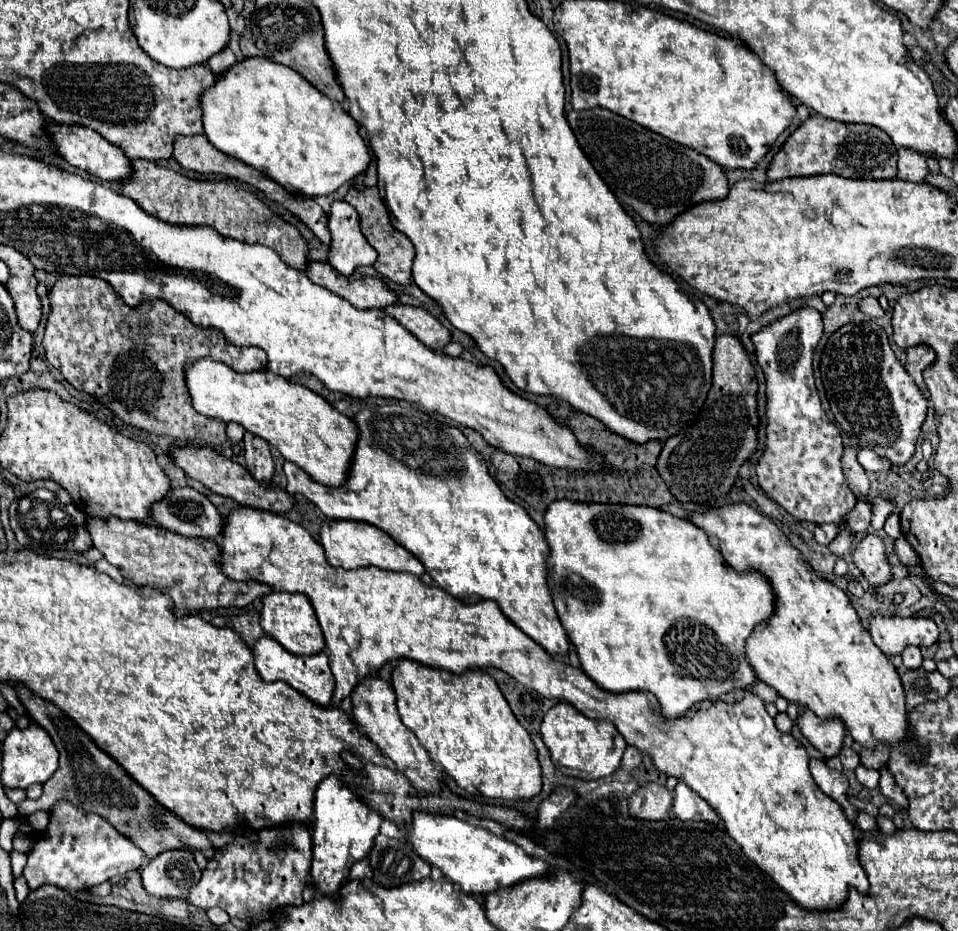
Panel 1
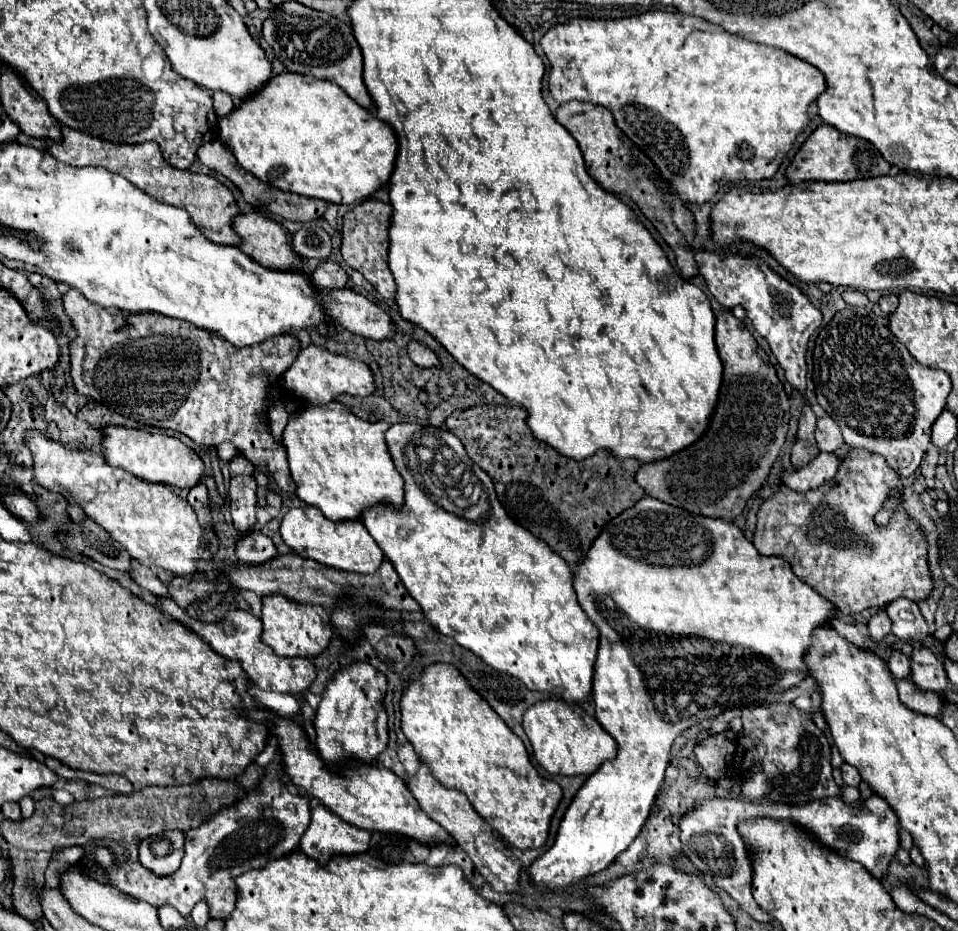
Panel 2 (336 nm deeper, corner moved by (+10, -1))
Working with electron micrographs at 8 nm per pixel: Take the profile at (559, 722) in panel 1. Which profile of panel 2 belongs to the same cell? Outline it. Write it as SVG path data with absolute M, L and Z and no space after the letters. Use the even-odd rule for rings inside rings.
M547 699L529 707L523 715L523 729L531 741L537 763L549 773L591 775L603 761L613 759L617 753L615 739L601 723L581 705L563 699Z

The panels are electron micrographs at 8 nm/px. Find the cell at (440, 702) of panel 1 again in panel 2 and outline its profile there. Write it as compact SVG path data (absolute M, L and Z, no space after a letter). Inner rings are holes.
M433 663L425 667L415 681L409 683L401 699L401 729L419 759L429 765L433 777L443 787L459 789L461 793L465 793L483 821L487 821L491 829L497 831L507 843L521 851L545 845L551 817L563 797L561 787L535 771L521 739L503 723L503 719L489 707L489 703L481 695L473 693L455 665Z

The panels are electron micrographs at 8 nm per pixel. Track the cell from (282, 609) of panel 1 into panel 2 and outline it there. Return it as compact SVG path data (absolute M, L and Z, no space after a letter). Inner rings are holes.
M283 595L263 597L263 643L269 645L279 657L317 657L333 639L331 615L313 605L289 601Z

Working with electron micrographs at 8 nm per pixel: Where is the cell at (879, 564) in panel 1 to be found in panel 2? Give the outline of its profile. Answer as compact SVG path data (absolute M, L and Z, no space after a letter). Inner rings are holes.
M849 449L841 459L839 469L833 481L821 485L821 489L811 489L809 493L797 493L789 487L779 487L779 491L765 499L757 513L757 529L753 535L753 545L763 555L779 555L787 563L791 563L793 573L805 581L819 595L827 597L837 605L837 609L845 614L860 613L869 607L883 607L891 601L905 597L911 601L923 601L931 597L933 591L933 575L929 571L927 551L929 543L921 527L905 513L903 497L899 499L897 513L893 513L893 521L889 525L873 523L877 511L883 509L883 503L891 495L891 491L903 493L901 477L889 467L885 457L879 453L869 453L867 449Z

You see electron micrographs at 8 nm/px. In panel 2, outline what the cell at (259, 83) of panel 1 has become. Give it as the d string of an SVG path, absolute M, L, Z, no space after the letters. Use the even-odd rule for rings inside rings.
M299 73L275 75L257 95L243 101L231 117L219 119L219 137L227 141L239 165L261 181L283 191L337 205L349 205L375 195L389 183L397 157L397 137L385 121L357 105L339 85Z

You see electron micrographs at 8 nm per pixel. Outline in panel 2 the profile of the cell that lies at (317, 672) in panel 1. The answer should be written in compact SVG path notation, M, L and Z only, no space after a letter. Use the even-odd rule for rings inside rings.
M159 597L161 601L161 609L181 621L181 625L187 625L191 631L199 633L199 637L209 643L209 647L213 651L217 651L217 655L225 657L225 659L233 659L233 661L239 661L241 663L241 669L247 673L249 681L253 685L259 685L261 689L267 689L267 691L275 691L275 693L303 693L315 679L315 667L311 663L311 659L303 659L303 657L293 657L293 659L283 659L283 657L277 657L273 653L271 647L267 647L263 641L261 641L261 619L255 617L253 613L249 611L229 611L221 621L217 623L201 623L197 619L191 619L173 599L167 599L167 597Z

